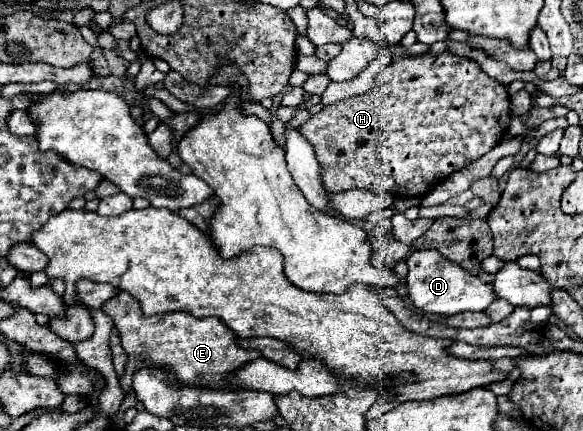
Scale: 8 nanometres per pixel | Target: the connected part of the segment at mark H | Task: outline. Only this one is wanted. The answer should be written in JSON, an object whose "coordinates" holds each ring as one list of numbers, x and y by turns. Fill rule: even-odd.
{"coordinates":[[446,50,388,64,378,74,370,92,324,106,304,126,300,126,300,132,314,146,320,162,322,184,328,192,362,188,386,192,394,198,418,198,428,194,440,180,490,152,502,140,508,126,510,96,506,88,482,72,478,62,460,58]]}

